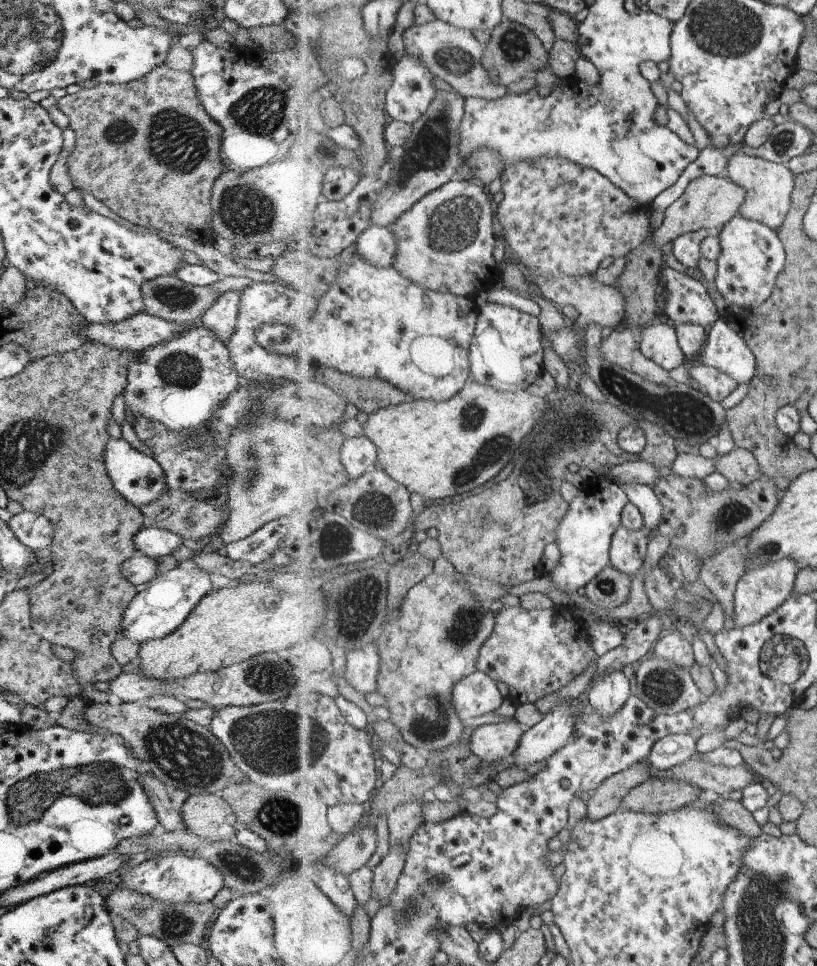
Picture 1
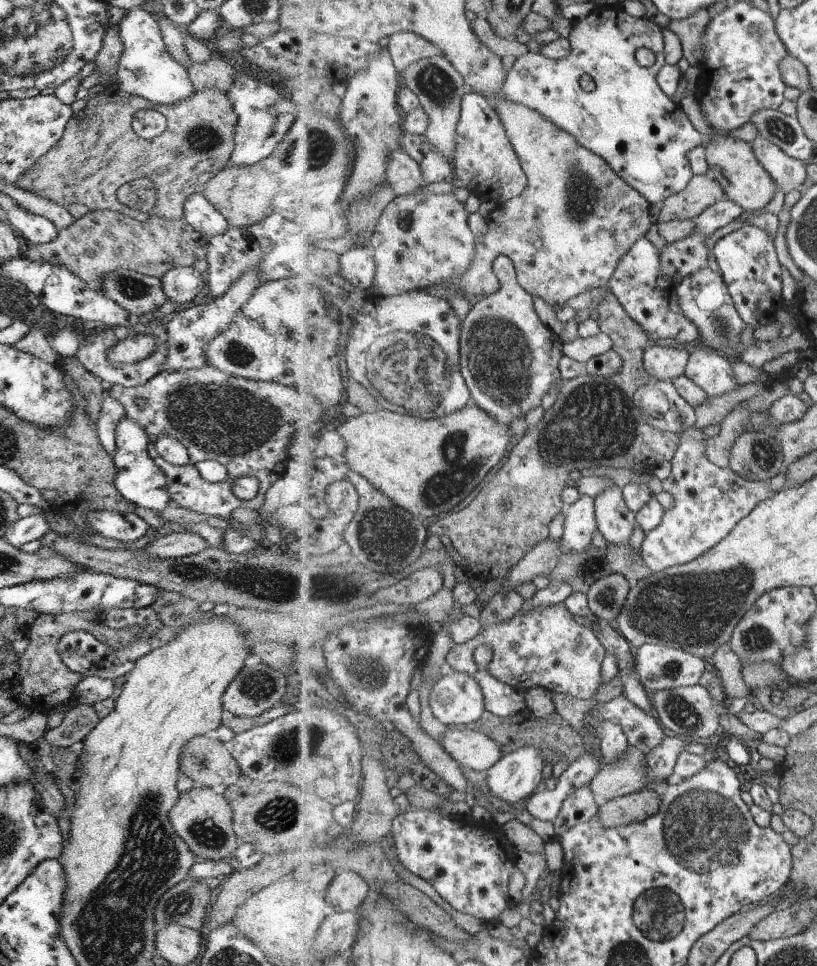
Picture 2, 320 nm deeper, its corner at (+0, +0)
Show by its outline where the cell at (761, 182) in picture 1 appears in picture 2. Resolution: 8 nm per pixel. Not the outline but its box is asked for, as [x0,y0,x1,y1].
[704,135,779,212]

